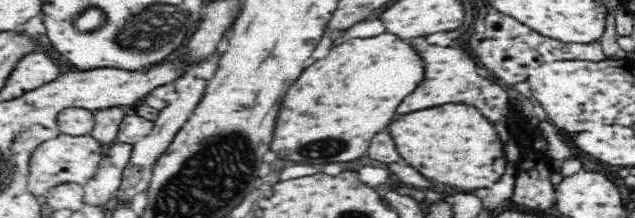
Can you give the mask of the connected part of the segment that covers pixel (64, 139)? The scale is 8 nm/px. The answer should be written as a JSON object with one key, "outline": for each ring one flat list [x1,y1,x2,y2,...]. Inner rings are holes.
{"outline":[[60,134,54,139,45,141,31,155,26,191,40,198,52,187,63,183,77,183,83,186,97,175,97,169,108,146,106,143,100,143,91,134,83,136]]}

